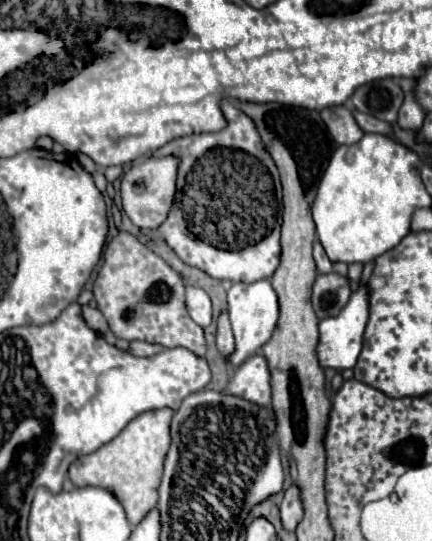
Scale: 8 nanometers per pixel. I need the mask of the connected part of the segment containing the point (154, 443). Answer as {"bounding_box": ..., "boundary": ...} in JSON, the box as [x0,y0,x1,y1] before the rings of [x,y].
{"bounding_box":[69,407,173,525],"boundary":[[[167,407],[137,415],[113,441],[89,455],[79,457],[69,467],[69,479],[75,483],[75,487],[103,487],[113,493],[125,507],[129,523],[137,525],[157,505],[157,485],[161,483],[165,453],[171,445],[171,417],[173,409]]]}

